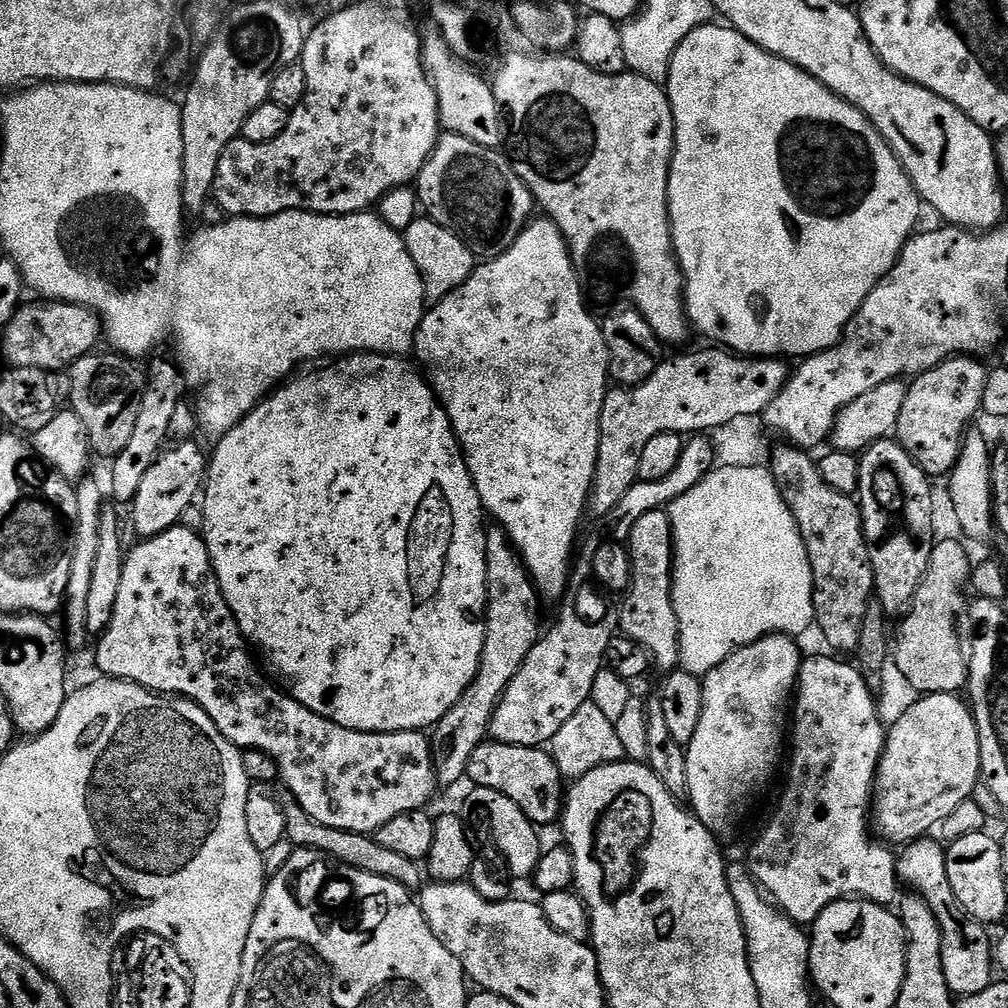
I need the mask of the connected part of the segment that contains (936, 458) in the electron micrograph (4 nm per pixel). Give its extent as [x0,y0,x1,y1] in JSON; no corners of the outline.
[895,356,987,478]

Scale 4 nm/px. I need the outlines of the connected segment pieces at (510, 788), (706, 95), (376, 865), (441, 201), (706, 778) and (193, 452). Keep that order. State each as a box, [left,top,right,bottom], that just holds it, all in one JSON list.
[[467,739,566,826],[666,23,922,358],[278,787,424,892],[414,133,534,258],[686,636,802,834],[130,444,210,540]]

